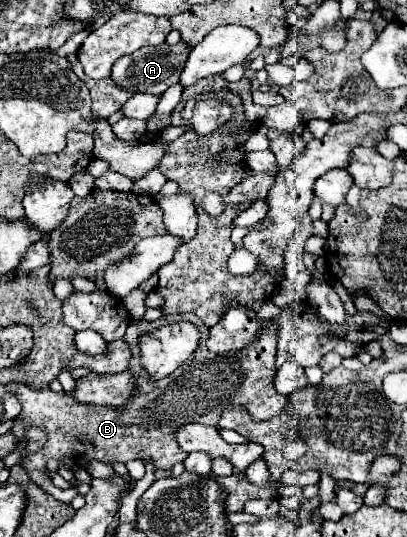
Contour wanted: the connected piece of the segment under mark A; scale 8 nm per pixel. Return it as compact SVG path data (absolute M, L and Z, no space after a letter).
M180 40L178 44L170 46L166 42L162 42L162 46L148 46L148 48L140 48L134 54L120 58L112 70L112 78L118 82L118 86L126 86L128 90L134 92L150 92L150 94L164 94L166 88L170 88L172 84L176 84L180 80L180 74L184 70L184 64L188 60L190 54L190 46Z

